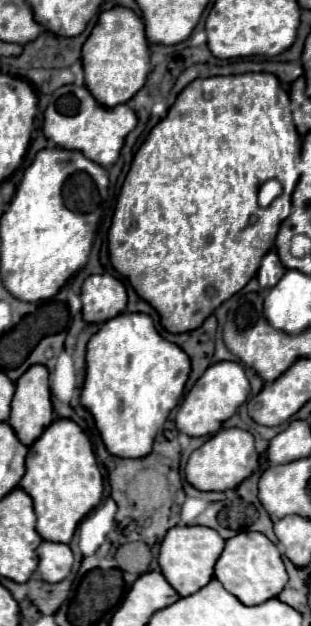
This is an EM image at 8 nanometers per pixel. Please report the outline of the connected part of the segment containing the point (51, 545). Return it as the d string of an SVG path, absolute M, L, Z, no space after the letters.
M45 540L37 548L37 554L39 554L39 572L43 580L61 582L63 578L69 576L73 564L73 552L67 544Z

